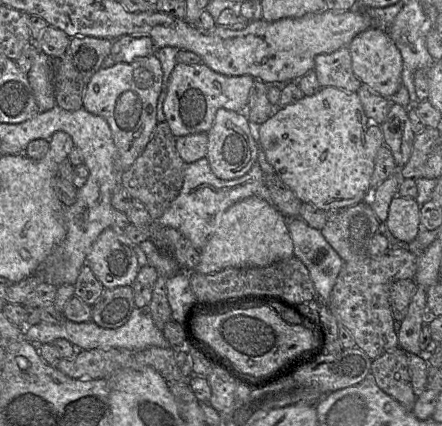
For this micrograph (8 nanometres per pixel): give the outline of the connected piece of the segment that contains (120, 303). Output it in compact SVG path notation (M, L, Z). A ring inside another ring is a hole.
M132 286L104 289L92 305L91 321L104 329L123 326L136 308Z

